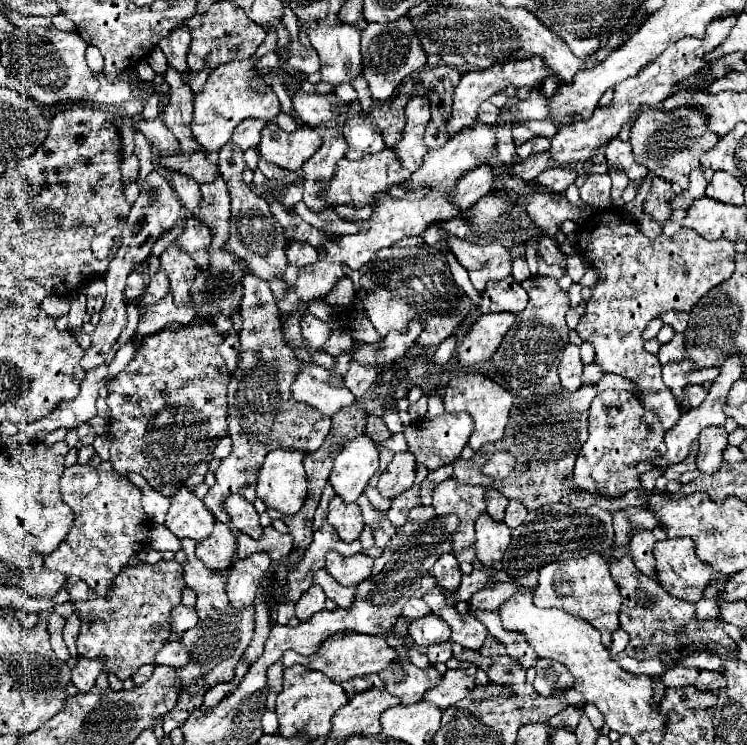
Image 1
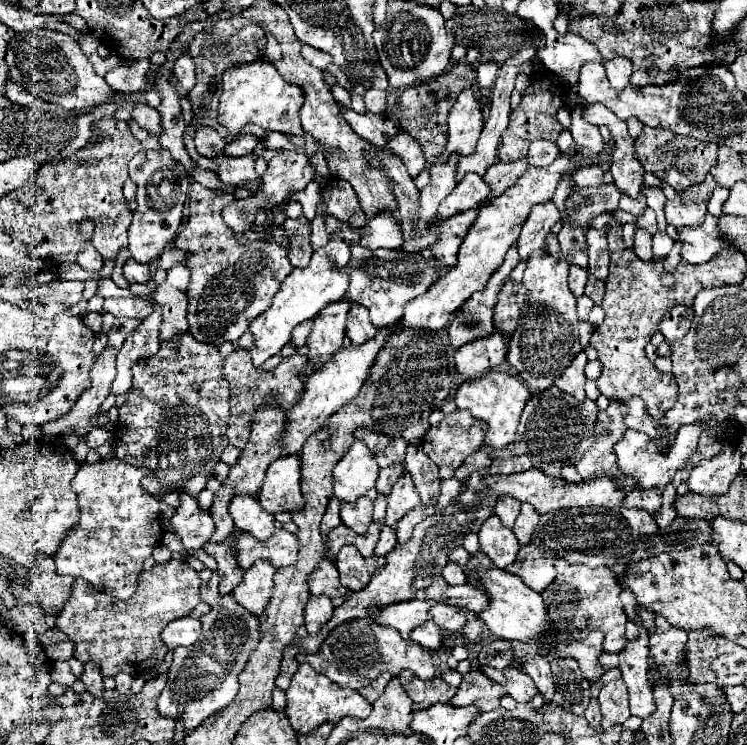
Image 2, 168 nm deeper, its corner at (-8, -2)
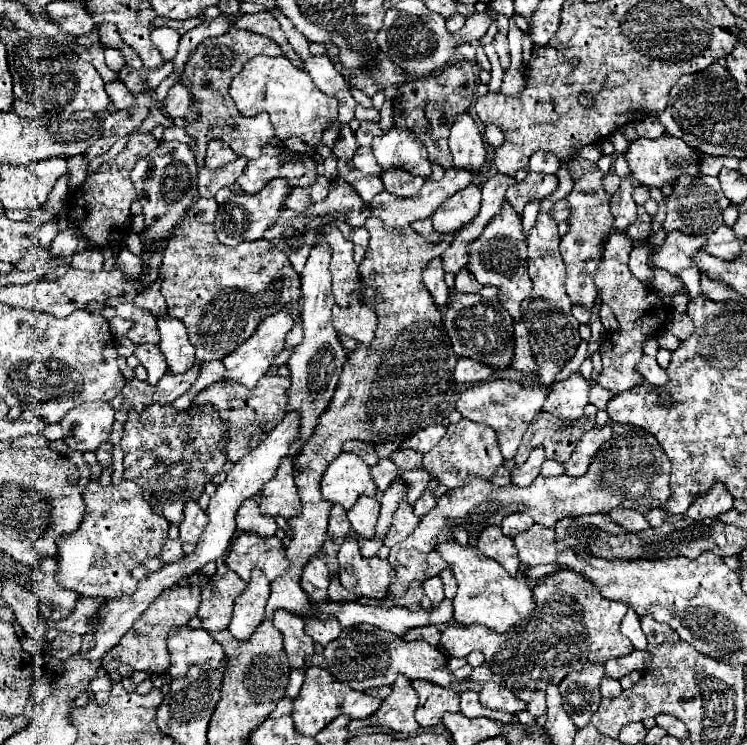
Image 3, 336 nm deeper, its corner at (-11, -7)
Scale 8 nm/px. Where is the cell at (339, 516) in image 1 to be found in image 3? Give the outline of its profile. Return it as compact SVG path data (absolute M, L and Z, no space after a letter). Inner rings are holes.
M359 496L359 500L355 502L355 506L347 512L347 518L353 526L353 530L363 536L363 538L371 538L375 534L375 524L377 524L377 516L379 516L379 502L375 498L369 496Z

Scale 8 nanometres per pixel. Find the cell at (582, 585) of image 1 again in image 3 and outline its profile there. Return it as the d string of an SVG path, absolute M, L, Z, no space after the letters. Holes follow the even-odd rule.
M559 570L533 588L535 612L531 620L523 620L519 628L507 630L503 636L483 626L459 628L451 622L441 632L439 650L449 658L465 658L479 650L493 674L503 678L503 686L521 690L543 690L547 684L559 684L565 674L583 668L585 660L603 664L609 658L633 652L633 644L621 634L621 620L627 614L627 604L607 600L595 584L575 570Z

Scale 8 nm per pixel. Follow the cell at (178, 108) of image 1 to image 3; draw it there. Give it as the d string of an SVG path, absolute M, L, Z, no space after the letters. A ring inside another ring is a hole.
M211 140L211 144L207 144L207 156L205 156L205 166L207 168L221 168L223 164L229 164L231 160L235 160L235 152L223 144L221 140Z

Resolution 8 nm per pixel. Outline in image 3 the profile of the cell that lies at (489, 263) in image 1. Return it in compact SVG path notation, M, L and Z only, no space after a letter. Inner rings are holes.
M559 200L553 204L553 210L549 212L553 220L559 220L559 222L565 222L567 216L569 216L569 208L567 208L567 202L565 200Z

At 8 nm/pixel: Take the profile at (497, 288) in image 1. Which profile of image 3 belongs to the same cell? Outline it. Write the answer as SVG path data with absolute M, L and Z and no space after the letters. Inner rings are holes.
M517 320L513 324L513 334L515 334L515 350L513 350L511 368L521 370L525 374L535 372L535 360L533 360L531 348L529 348L529 332L527 332L523 320Z

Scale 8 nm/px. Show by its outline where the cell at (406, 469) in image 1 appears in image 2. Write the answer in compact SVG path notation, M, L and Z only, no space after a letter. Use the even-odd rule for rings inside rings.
M410 473L401 475L388 495L388 511L386 511L386 525L396 529L398 521L414 507L420 505L420 495L414 487Z

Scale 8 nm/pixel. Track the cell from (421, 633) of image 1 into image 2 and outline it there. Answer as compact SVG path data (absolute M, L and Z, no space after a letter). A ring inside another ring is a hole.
M426 621L424 625L420 625L412 631L410 639L416 641L418 645L422 645L422 647L434 651L434 649L440 649L440 645L442 645L442 629L436 627L436 623Z

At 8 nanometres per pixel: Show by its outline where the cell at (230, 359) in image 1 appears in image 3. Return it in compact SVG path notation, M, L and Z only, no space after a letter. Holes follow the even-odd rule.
M265 376L265 380L261 380L251 390L245 388L237 380L219 380L211 384L209 388L201 390L197 398L193 400L193 404L207 404L207 402L215 404L215 408L219 408L221 412L221 418L229 420L227 458L231 462L239 462L245 454L249 454L257 444L261 444L267 438L267 434L271 432L275 424L283 420L287 412L287 388L289 386L291 386L289 376Z

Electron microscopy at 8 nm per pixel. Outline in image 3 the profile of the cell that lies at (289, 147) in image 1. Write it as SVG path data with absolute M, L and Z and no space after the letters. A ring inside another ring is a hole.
M273 178L255 196L243 196L243 194L231 196L225 204L219 206L219 212L215 218L215 232L217 232L219 242L227 244L227 246L235 246L241 242L251 242L251 240L263 238L265 230L271 228L271 224L275 224L275 220L281 216L281 206L289 194L291 194L289 182L283 178Z

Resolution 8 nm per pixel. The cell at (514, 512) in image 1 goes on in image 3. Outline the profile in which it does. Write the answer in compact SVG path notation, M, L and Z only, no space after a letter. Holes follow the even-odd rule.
M533 524L529 530L517 534L513 538L521 562L529 566L539 566L539 564L551 564L557 558L555 550L555 532L553 528L543 528L539 524Z

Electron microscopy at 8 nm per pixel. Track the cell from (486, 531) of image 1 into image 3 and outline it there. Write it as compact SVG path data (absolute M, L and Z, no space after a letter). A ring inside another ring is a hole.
M487 526L483 528L483 532L479 534L479 542L477 542L477 548L497 560L511 576L515 576L519 572L519 556L515 552L515 546L513 546L513 540L507 538L499 526Z

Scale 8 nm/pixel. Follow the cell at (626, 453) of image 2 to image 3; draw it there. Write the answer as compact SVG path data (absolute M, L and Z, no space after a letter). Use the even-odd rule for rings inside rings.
M615 424L613 426L613 438L603 444L603 450L597 454L597 458L593 460L593 464L589 466L589 472L583 474L581 478L573 478L573 476L537 476L533 480L531 486L527 488L519 488L519 486L495 486L491 484L489 480L483 480L483 478L477 478L477 476L471 476L471 480L467 480L463 486L455 488L455 490L449 490L447 494L443 494L439 500L437 500L437 506L421 518L419 526L413 530L413 534L395 544L391 548L391 554L389 556L399 556L399 562L393 564L395 566L395 582L391 584L389 592L391 596L387 596L389 600L399 600L407 594L407 590L411 588L413 582L425 582L427 580L427 554L431 550L435 550L435 540L439 536L441 530L449 532L453 536L453 526L449 522L455 522L455 526L459 528L465 528L469 532L469 536L477 536L483 528L491 526L491 524L501 524L503 516L511 514L511 512L527 512L529 516L533 516L533 520L545 528L553 528L557 520L565 518L565 516L581 516L581 514L595 514L595 512L609 512L617 506L621 508L633 508L641 514L647 514L649 510L653 508L659 508L661 504L667 502L667 498L671 496L671 488L669 488L669 476L667 476L667 456L665 452L661 450L661 446L657 444L655 436L651 436L649 432L643 432L643 428L635 428L635 426L629 426L629 424Z

